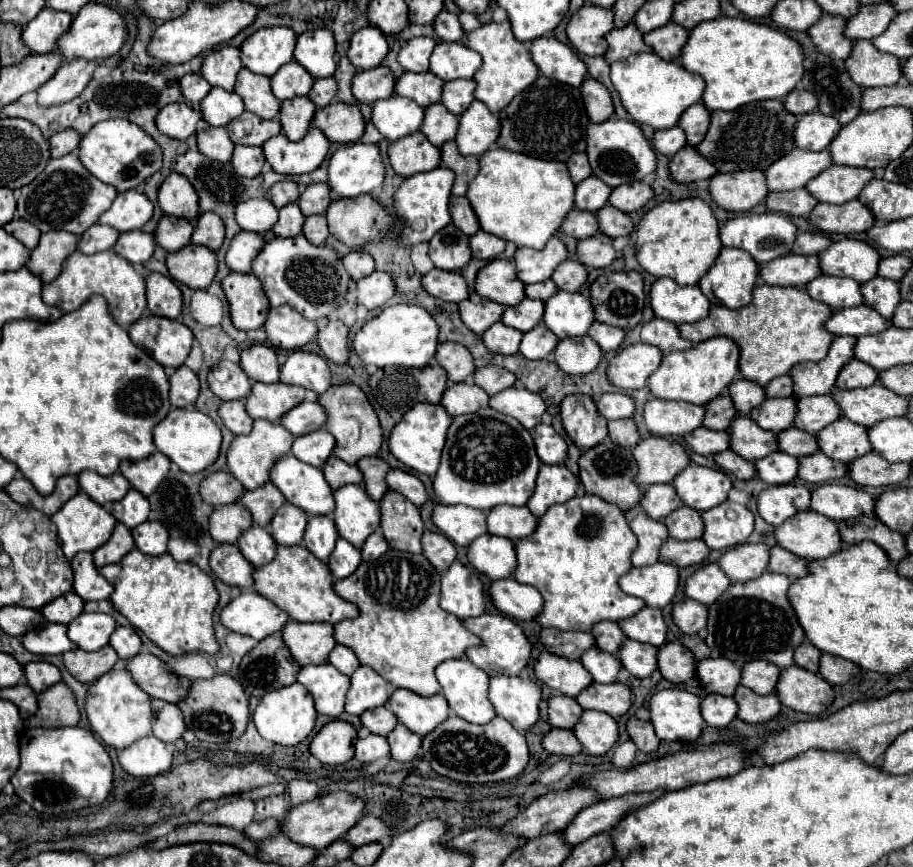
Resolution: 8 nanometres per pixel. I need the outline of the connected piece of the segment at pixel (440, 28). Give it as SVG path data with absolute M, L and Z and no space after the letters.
M441 10L433 22L433 30L439 40L443 42L457 42L465 32L461 30L461 24L457 20L457 14Z

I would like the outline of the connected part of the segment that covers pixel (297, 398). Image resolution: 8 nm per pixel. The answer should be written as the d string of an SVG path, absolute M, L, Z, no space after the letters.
M255 382L251 394L245 398L245 408L253 420L263 418L269 422L279 422L279 418L285 412L289 412L303 400L305 400L305 390L301 386L287 386L281 382L275 384Z

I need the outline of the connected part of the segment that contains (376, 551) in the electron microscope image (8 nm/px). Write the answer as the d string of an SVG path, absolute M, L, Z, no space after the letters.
M377 530L377 532L371 534L371 536L367 538L367 542L363 544L363 548L361 548L361 558L363 558L363 560L375 560L375 558L379 558L381 554L385 554L387 548L389 548L387 540L385 540L383 534Z

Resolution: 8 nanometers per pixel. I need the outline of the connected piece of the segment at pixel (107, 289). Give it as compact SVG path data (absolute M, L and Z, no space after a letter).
M107 250L103 254L91 254L91 256L81 254L81 252L71 254L71 258L67 258L67 262L63 262L63 270L61 270L59 278L55 278L53 282L43 286L43 302L59 308L63 314L77 310L91 294L101 294L107 300L111 318L125 330L137 318L141 318L145 304L147 304L143 276L139 276L133 270L133 266L125 258L117 256L113 250Z

